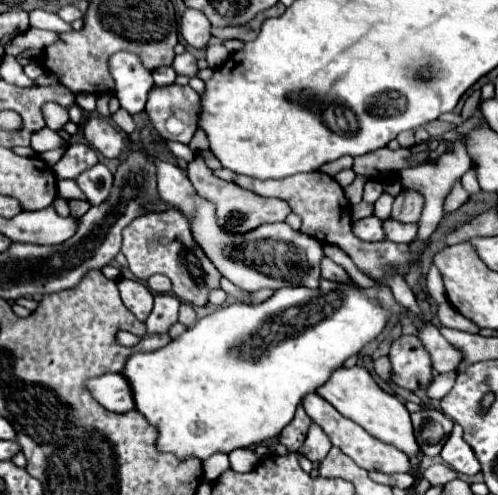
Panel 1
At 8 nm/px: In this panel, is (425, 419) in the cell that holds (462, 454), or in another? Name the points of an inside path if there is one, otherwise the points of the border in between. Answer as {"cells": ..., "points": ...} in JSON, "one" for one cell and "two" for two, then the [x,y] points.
{"cells":"two","points":[[440,455],[440,452],[442,451],[442,448],[444,447],[446,440],[452,433],[455,423]]}

